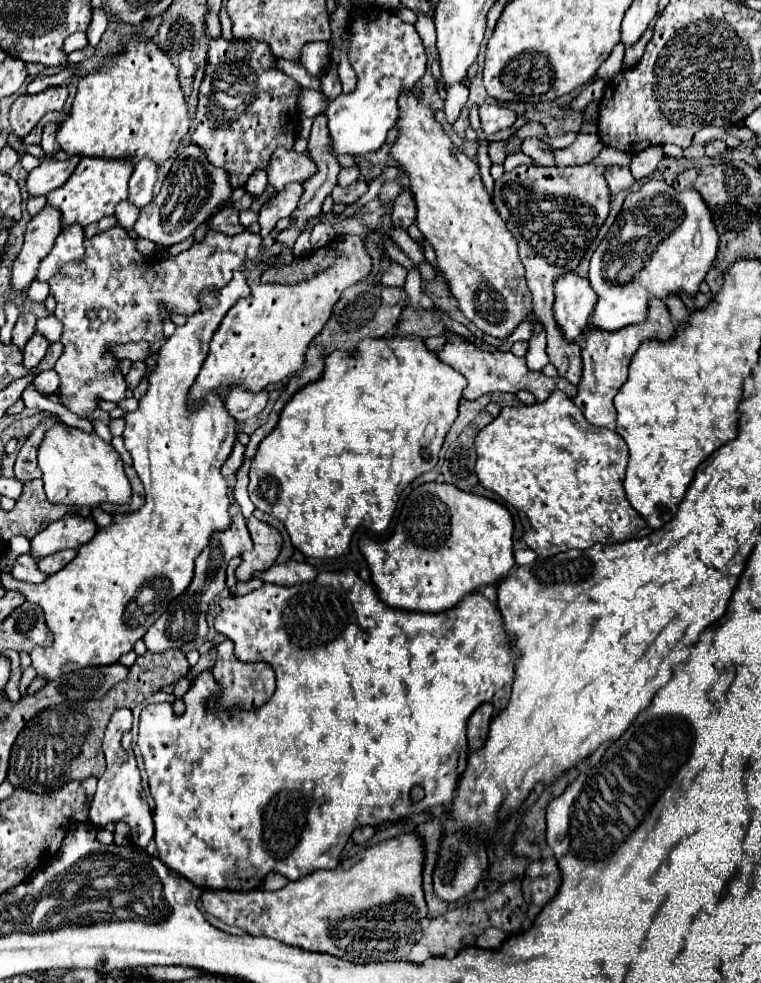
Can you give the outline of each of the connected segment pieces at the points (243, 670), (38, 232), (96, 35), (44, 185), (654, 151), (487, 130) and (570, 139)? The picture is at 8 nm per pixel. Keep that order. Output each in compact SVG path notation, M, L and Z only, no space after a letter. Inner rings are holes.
M230 639L223 640L217 646L217 662L213 666L213 678L219 686L219 694L207 700L207 708L213 712L229 710L257 710L275 694L275 672L267 662L241 662L235 656L235 646Z
M43 208L37 216L31 218L25 232L25 242L19 256L13 262L11 270L11 286L19 292L29 288L39 268L39 262L51 252L55 238L61 232L59 212L55 208Z
M102 8L93 9L91 23L86 30L87 38L91 46L95 47L99 44L107 26L108 21L105 11Z
M71 156L65 162L59 160L43 160L37 168L33 168L27 176L27 192L29 196L43 196L59 186L73 174L77 166L77 156Z
M651 146L651 148L643 150L643 152L637 152L633 156L631 166L629 166L633 178L641 180L641 178L651 176L653 170L655 170L655 166L657 166L657 162L661 160L661 156L663 156L663 148L661 146Z
M483 104L479 108L479 122L485 136L493 136L501 130L507 130L515 124L517 116L513 110L499 104Z
M570 132L566 133L557 138L551 138L549 136L544 136L541 138L542 142L545 142L549 148L552 149L563 149L570 146L576 140L576 133Z

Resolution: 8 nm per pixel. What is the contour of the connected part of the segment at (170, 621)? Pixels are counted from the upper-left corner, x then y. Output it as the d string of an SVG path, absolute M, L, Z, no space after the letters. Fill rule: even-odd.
M235 514L233 520L231 520L231 526L225 530L225 532L217 532L213 538L211 538L211 544L199 554L199 558L195 560L195 576L189 584L189 588L177 596L169 606L167 610L159 616L159 620L147 630L145 634L145 644L147 644L147 650L153 652L153 654L161 654L169 648L181 648L193 640L203 640L209 632L209 626L207 626L207 612L209 612L209 604L225 590L225 580L227 580L227 574L225 574L225 566L231 558L235 556L241 556L243 552L251 550L253 548L253 540L247 532L247 524L245 524L245 518L241 514Z

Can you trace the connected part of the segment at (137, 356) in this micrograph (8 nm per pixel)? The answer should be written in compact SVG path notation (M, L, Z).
M146 341L138 343L121 344L119 348L115 348L115 358L129 359L131 361L144 361L150 354L150 344Z

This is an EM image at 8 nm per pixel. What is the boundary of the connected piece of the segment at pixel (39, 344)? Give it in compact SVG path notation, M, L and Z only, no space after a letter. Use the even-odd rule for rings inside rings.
M33 334L33 338L31 338L31 340L27 342L27 346L23 348L23 366L25 366L27 370L35 368L35 366L43 360L47 348L49 348L49 342L47 342L43 336Z

